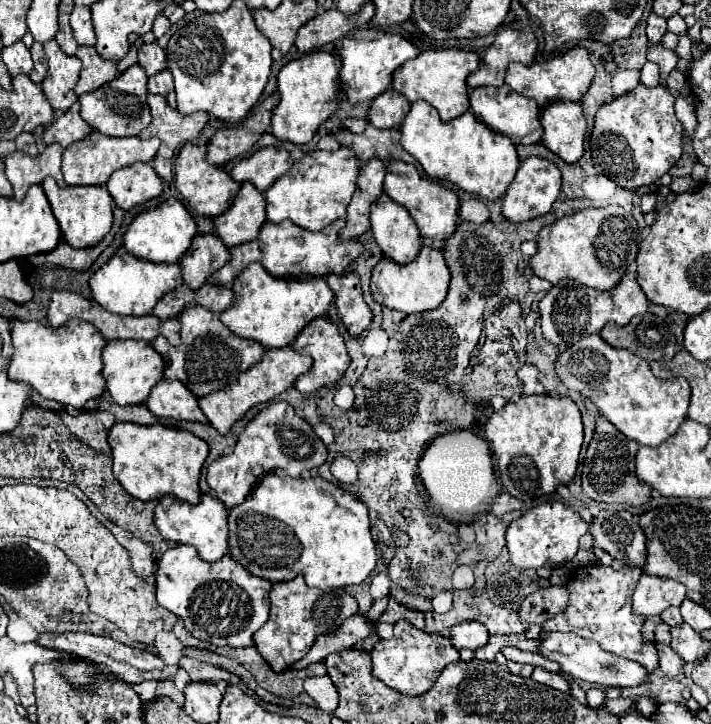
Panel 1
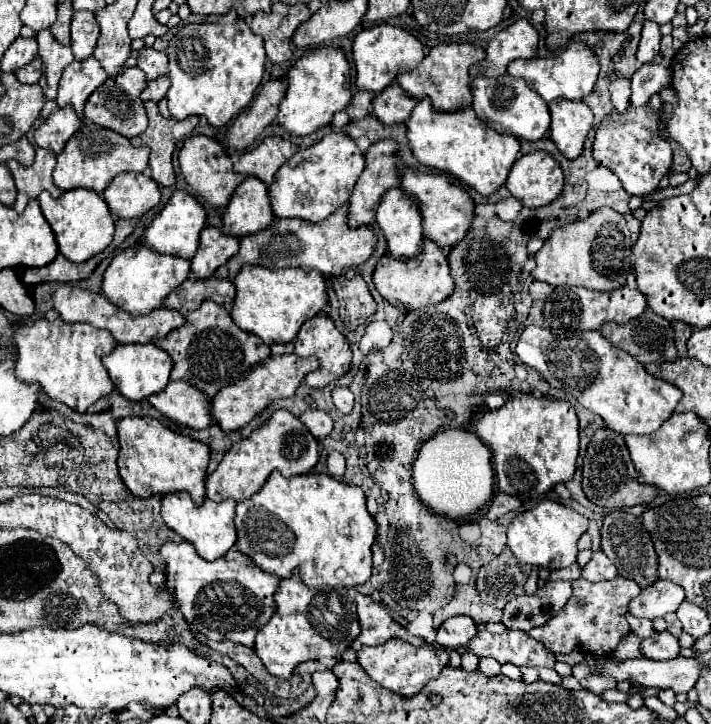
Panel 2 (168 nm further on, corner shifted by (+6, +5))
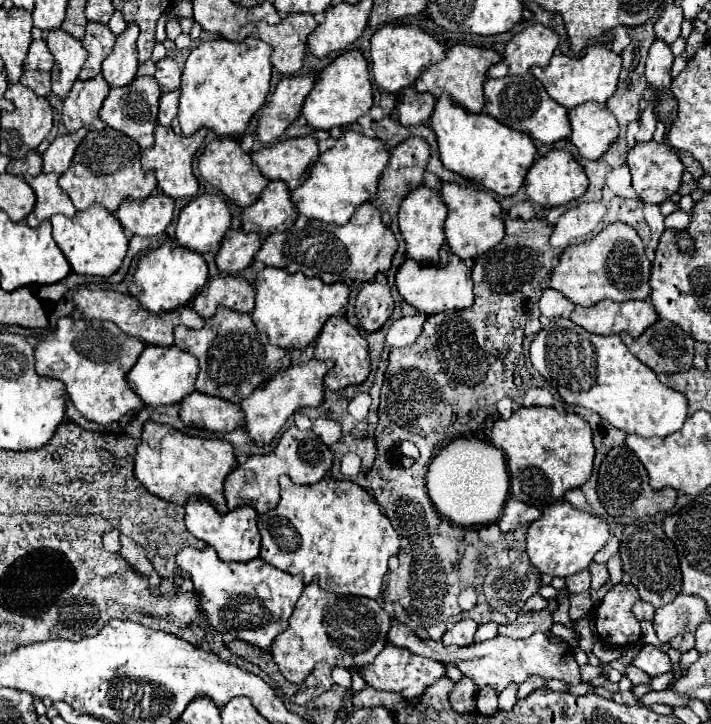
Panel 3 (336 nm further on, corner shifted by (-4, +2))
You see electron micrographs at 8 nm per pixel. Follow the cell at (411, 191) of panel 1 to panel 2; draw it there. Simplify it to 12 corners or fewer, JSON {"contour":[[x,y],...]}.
{"contour":[[402,170],[426,238],[452,248],[476,202],[444,174]]}

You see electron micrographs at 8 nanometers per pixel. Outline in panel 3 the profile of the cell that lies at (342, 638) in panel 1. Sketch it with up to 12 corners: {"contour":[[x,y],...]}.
{"contour":[[392,619],[388,643],[454,663],[498,693],[528,675],[582,683],[574,649],[546,633],[446,647]]}

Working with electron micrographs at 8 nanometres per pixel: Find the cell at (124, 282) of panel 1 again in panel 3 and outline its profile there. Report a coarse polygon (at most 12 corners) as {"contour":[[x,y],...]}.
{"contour":[[174,243],[142,255],[130,295],[150,313],[192,301],[206,261]]}

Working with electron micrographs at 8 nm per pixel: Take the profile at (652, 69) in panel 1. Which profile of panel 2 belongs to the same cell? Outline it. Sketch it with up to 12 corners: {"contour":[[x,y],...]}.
{"contour":[[670,62],[644,64],[632,76],[630,106],[670,86]]}

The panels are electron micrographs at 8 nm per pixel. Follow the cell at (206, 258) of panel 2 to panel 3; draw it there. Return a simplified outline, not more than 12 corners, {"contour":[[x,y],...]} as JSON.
{"contour":[[230,229],[216,253],[222,273],[246,269],[260,235]]}

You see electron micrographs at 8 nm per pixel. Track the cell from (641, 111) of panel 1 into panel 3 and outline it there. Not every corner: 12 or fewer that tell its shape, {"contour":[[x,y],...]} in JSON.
{"contour":[[666,143],[628,151],[632,187],[656,205],[678,191],[684,165]]}

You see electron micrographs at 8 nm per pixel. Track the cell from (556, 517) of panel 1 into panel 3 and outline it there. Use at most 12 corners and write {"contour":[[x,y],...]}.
{"contour":[[566,501],[528,527],[540,573],[570,577],[590,565],[606,521]]}

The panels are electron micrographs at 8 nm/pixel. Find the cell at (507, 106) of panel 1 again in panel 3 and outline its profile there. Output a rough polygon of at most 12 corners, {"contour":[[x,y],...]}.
{"contour":[[532,75],[486,79],[486,113],[538,143],[570,135],[568,109]]}

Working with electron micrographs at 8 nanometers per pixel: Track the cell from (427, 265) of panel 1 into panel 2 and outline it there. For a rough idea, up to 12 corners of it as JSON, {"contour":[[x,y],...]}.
{"contour":[[444,248],[382,256],[376,290],[404,312],[452,296]]}

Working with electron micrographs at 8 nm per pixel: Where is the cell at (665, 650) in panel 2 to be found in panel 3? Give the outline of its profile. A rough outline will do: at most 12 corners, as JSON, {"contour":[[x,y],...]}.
{"contour":[[644,645],[632,665],[650,677],[672,671],[668,653]]}

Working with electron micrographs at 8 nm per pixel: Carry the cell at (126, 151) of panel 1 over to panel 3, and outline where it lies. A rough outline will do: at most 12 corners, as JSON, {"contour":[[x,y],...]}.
{"contour":[[88,133],[58,185],[78,211],[148,197],[156,175],[140,147]]}

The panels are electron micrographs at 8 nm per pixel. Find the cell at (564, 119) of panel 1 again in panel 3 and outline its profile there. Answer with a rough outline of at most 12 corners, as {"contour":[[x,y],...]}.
{"contour":[[602,103],[568,109],[570,141],[580,157],[598,161],[618,137]]}

